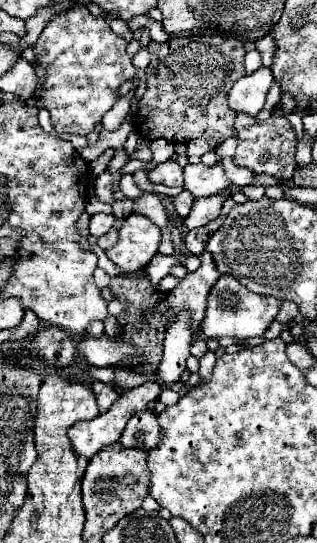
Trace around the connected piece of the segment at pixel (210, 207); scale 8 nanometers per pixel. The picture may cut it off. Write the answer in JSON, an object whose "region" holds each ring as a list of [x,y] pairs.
{"region":[[[232,184],[228,188],[224,188],[220,194],[214,194],[214,196],[206,196],[206,198],[196,198],[194,200],[194,206],[192,206],[192,214],[188,214],[188,218],[184,220],[186,228],[192,230],[192,228],[200,228],[204,224],[208,224],[210,220],[214,220],[222,206],[224,206],[224,200],[226,198],[232,198],[234,192],[242,192],[240,186]]]}

